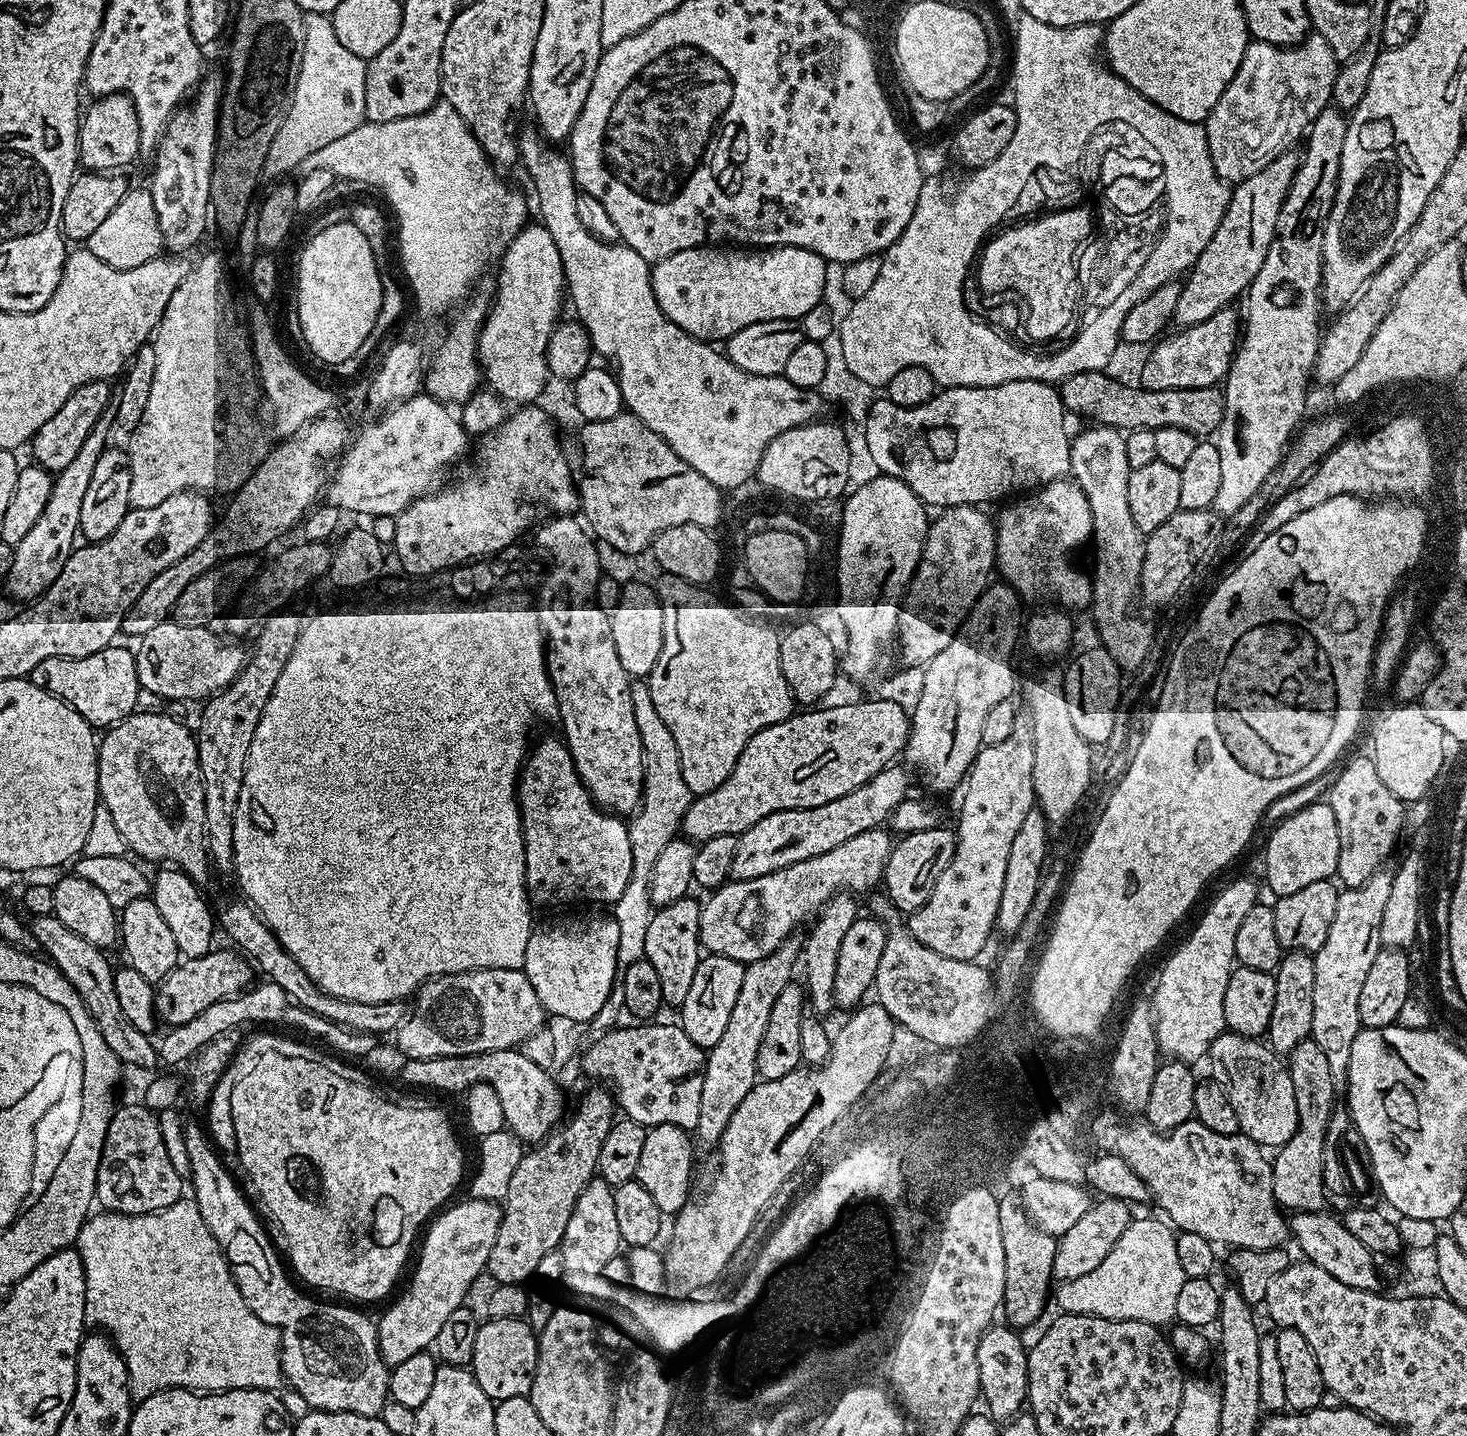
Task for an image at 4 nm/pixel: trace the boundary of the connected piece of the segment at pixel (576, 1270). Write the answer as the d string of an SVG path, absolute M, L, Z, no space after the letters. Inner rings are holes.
M593 1178L585 1186L582 1194L578 1194L578 1202L574 1202L574 1214L570 1214L570 1222L566 1222L566 1234L562 1238L558 1251L562 1258L563 1287L572 1292L588 1292L600 1283L602 1266L610 1262L622 1248L618 1234L618 1217L614 1211L613 1185L605 1180Z

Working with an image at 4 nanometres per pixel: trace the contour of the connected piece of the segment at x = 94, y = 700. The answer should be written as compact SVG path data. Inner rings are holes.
M116 647L103 648L98 650L98 654L86 654L86 658L51 656L34 666L30 678L34 686L54 694L82 714L84 721L91 724L93 729L107 730L137 711L141 688L133 649Z

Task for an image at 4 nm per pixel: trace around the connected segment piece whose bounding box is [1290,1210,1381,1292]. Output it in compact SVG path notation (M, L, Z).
M1293 1211L1290 1216L1290 1236L1298 1247L1304 1251L1303 1259L1314 1266L1322 1266L1326 1274L1338 1278L1346 1286L1354 1286L1354 1290L1366 1290L1375 1292L1381 1286L1380 1272L1376 1269L1373 1252L1362 1242L1354 1238L1344 1223L1336 1220L1330 1214L1331 1211L1323 1212L1300 1212Z

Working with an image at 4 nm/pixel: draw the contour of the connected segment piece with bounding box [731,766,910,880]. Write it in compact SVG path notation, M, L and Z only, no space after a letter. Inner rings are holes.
M896 767L883 768L873 780L858 786L858 790L850 790L850 794L834 802L826 802L822 806L813 808L782 810L762 818L762 822L754 822L750 830L736 837L738 850L734 854L731 879L749 880L774 874L778 870L814 858L818 854L826 854L842 846L842 842L863 832L869 832L871 828L887 825L892 811L905 800L910 792L908 790L909 769Z

